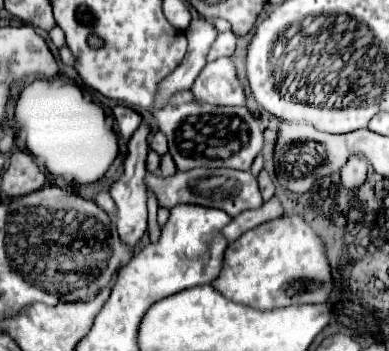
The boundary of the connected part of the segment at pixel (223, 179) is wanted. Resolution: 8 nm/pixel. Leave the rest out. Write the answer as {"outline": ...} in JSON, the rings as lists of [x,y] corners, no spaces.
{"outline":[[[200,167],[200,169],[190,169],[190,171],[176,171],[172,177],[146,173],[144,181],[146,181],[146,189],[156,197],[158,207],[164,207],[164,209],[190,203],[190,205],[202,205],[202,207],[216,207],[216,209],[226,211],[230,217],[236,217],[242,211],[256,209],[264,203],[258,189],[258,181],[250,171]]]}

